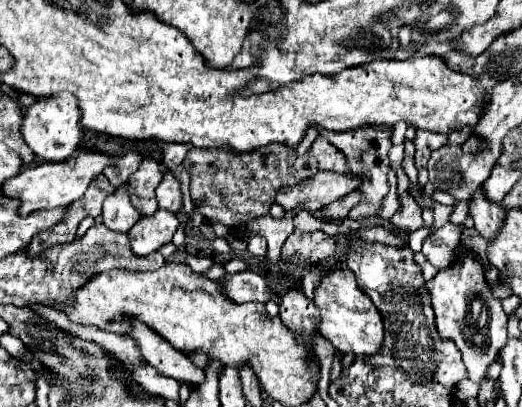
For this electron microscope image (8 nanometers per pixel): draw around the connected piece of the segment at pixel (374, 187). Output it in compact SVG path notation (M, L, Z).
M364 126L364 128L356 128L356 130L350 130L350 132L332 132L332 130L326 130L326 128L318 128L320 136L324 136L330 144L334 144L336 148L340 148L340 152L346 154L348 158L348 166L350 166L350 174L358 176L362 180L362 184L358 186L358 192L362 194L362 200L350 210L350 218L358 220L358 218L364 218L364 216L376 216L378 214L378 208L384 200L384 196L388 194L390 186L388 186L388 150L392 148L392 142L390 142L390 134L386 132L380 132L380 130L374 130L370 126Z

